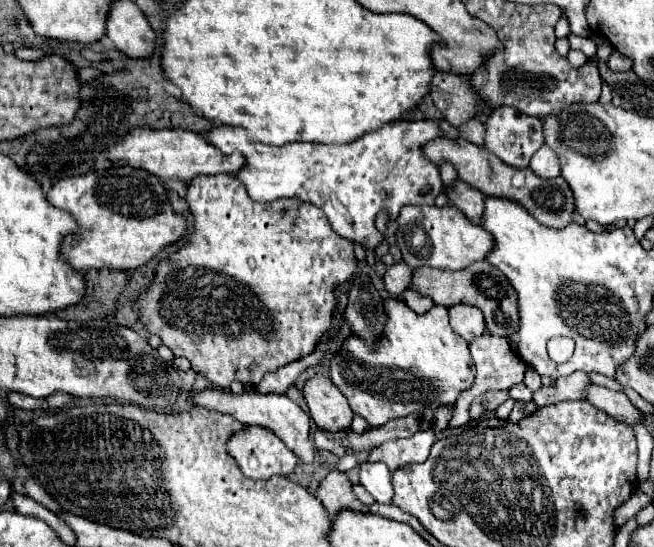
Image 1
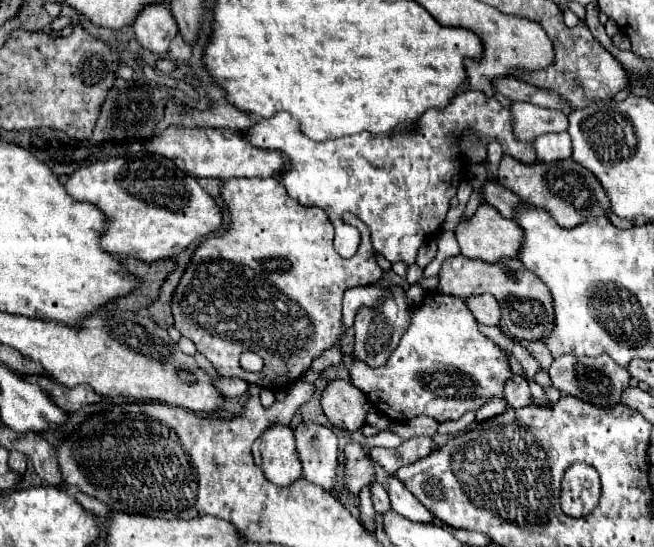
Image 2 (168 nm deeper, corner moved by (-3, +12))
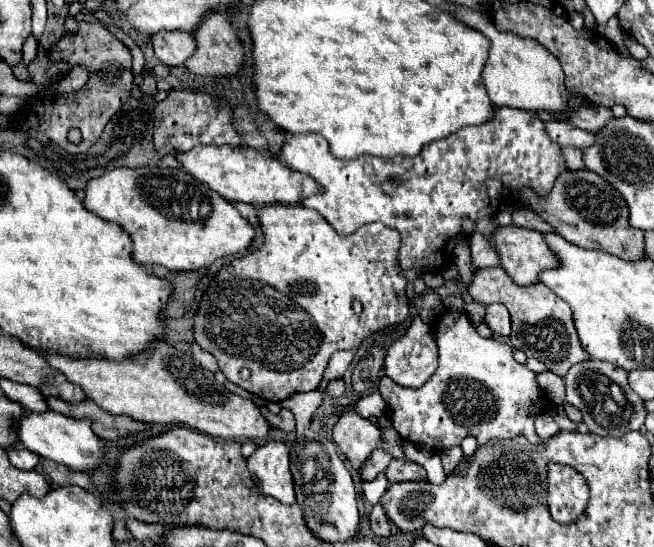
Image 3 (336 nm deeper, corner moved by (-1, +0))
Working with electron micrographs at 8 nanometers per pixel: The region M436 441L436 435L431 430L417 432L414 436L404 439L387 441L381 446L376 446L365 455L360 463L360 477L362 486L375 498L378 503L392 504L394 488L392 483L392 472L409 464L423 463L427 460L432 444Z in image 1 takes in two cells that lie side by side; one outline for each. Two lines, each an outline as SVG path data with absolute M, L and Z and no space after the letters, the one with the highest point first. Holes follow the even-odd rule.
M431 430L417 432L414 436L376 446L365 455L364 460L370 463L382 462L392 473L409 464L423 463L435 441L436 435Z
M361 460L360 471L362 486L375 498L378 503L392 504L394 498L394 488L392 483L392 473L382 462L370 463Z

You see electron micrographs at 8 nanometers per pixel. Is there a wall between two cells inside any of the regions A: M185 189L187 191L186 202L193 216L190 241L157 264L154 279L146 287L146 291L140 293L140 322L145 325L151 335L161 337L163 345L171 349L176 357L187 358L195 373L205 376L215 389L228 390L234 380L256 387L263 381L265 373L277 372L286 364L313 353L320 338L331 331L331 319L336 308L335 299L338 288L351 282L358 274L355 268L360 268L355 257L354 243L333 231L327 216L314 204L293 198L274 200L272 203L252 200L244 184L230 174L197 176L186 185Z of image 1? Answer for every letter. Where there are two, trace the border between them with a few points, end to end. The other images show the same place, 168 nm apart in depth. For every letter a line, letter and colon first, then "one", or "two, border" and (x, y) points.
A: one

